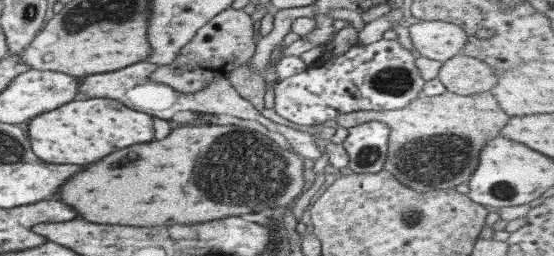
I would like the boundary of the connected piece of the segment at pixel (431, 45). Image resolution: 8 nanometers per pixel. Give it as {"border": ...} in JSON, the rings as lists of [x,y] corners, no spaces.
{"border":[[[438,20],[411,25],[409,36],[423,57],[441,62],[460,55],[467,40],[467,33],[460,26]]]}

